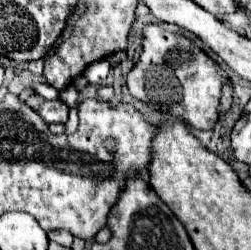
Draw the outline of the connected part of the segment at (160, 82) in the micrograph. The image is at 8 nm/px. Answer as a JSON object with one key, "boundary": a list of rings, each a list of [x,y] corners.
{"boundary":[[[157,24],[143,28],[141,58],[127,74],[131,96],[139,98],[161,114],[171,114],[197,130],[213,130],[219,116],[221,88],[229,82],[227,72],[197,48],[189,38],[169,32]]]}

